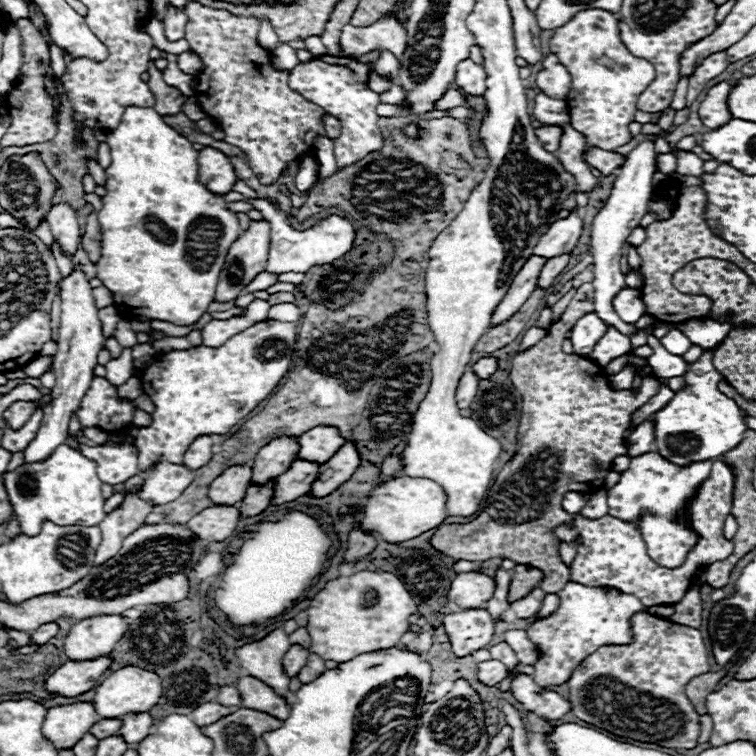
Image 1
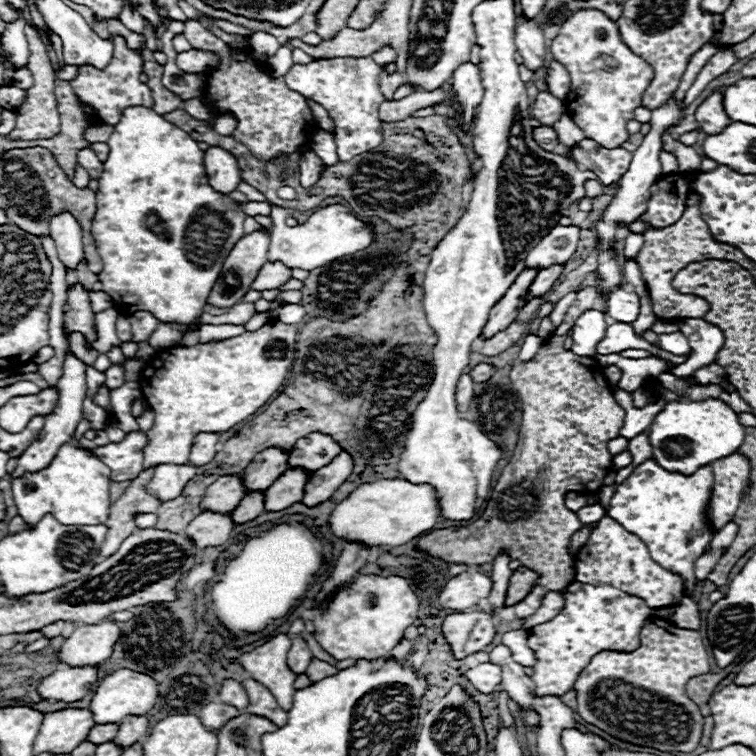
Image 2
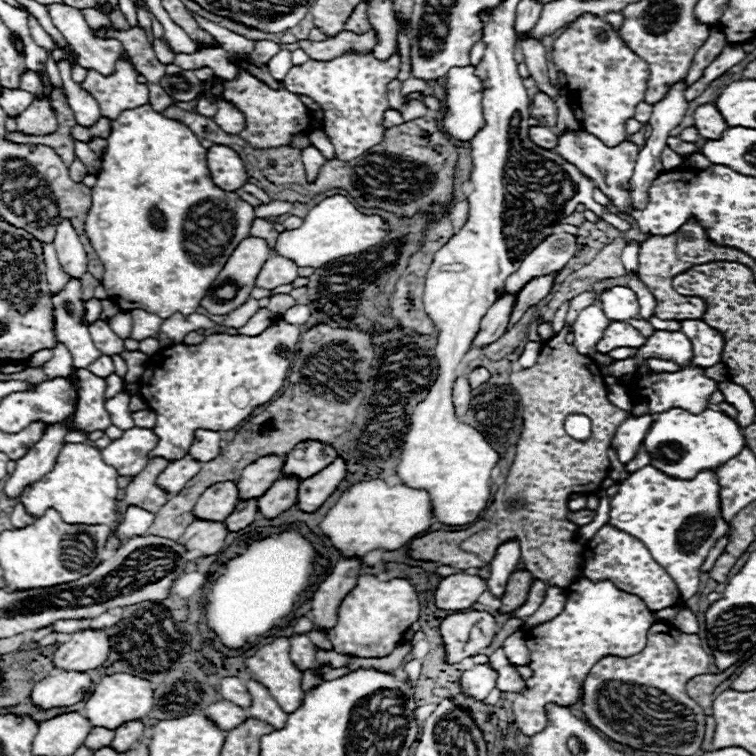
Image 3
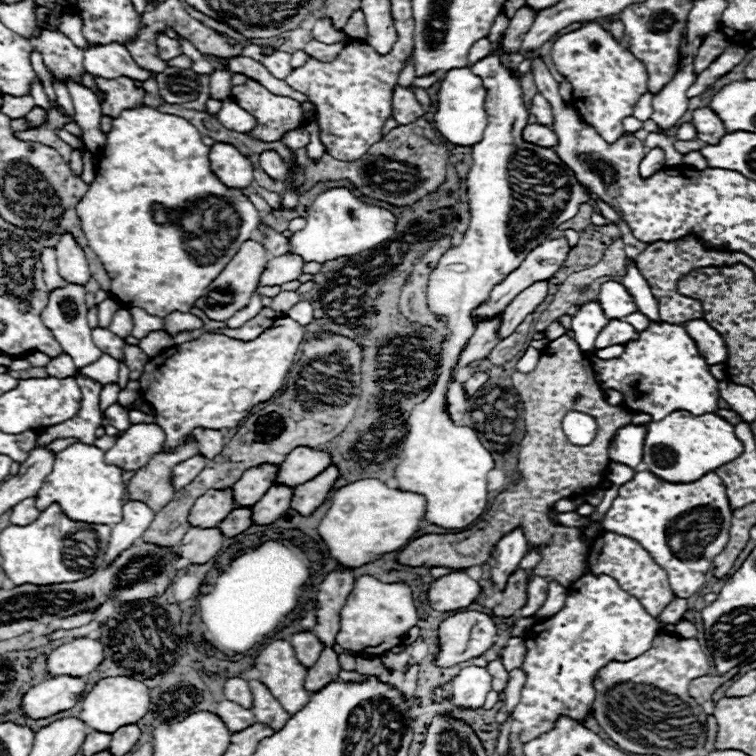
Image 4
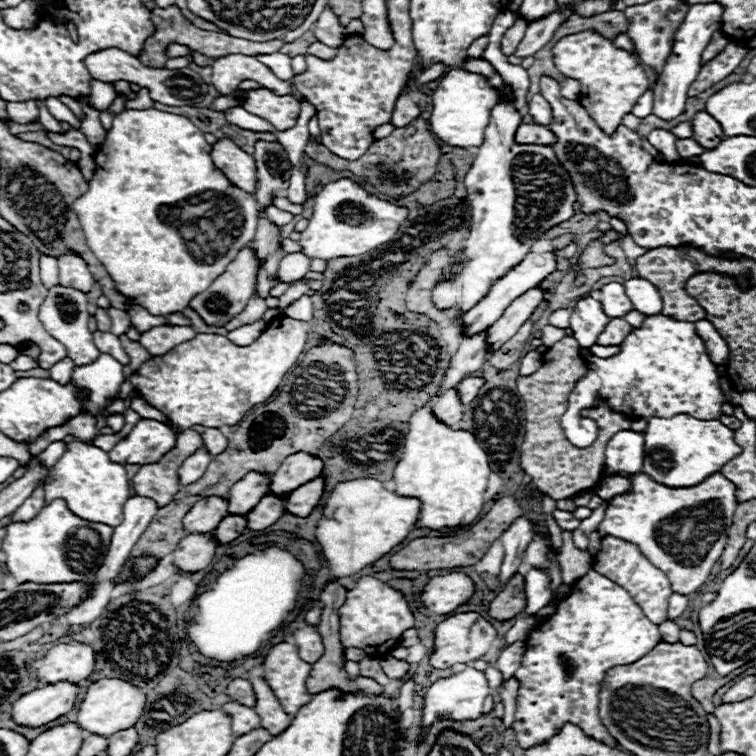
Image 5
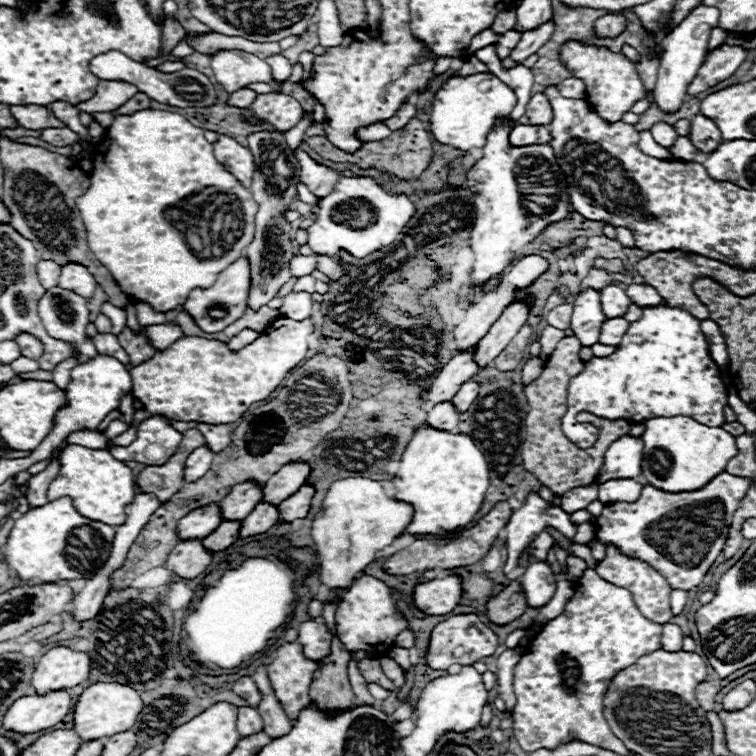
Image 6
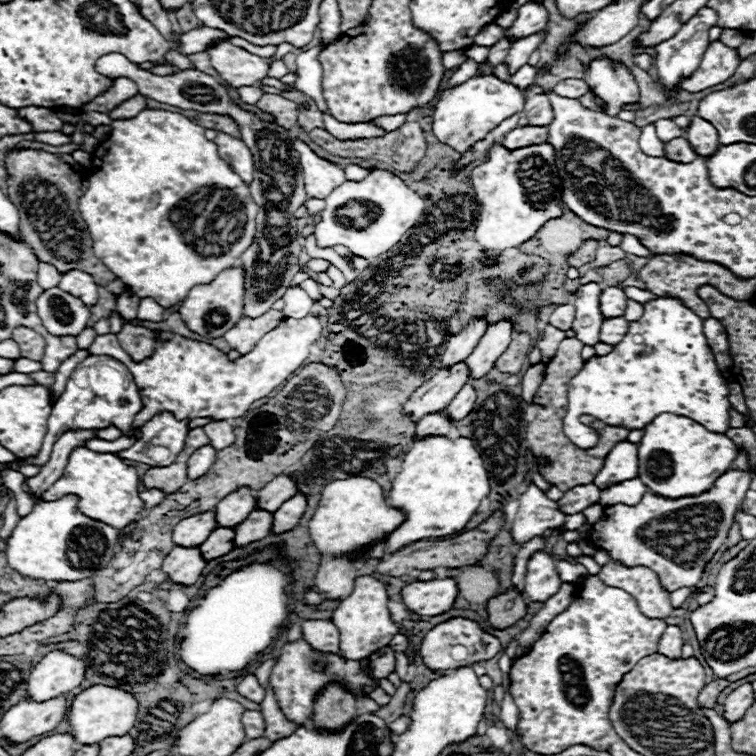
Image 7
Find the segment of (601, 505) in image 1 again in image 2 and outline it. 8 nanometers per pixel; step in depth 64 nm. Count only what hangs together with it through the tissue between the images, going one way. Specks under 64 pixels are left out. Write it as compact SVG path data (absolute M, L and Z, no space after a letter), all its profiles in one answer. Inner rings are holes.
M594 504L594 506L580 508L576 514L578 514L578 520L580 520L582 524L590 524L590 522L596 522L596 520L600 520L600 518L604 516L604 510L600 508L600 504Z

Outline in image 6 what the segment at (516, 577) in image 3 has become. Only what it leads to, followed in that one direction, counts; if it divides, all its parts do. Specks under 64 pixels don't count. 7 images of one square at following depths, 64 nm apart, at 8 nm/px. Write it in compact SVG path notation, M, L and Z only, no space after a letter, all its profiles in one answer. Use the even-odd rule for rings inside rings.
M514 580L498 596L490 598L486 608L488 608L488 618L492 624L502 626L502 624L508 624L508 622L520 618L528 608L522 584L518 580Z

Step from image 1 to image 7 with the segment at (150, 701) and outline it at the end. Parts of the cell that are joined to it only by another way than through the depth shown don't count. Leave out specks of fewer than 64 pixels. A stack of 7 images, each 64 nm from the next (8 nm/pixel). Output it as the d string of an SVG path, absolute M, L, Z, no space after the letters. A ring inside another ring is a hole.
M96 684L96 686L82 690L78 696L74 696L66 718L70 724L70 734L76 738L76 742L82 746L90 746L90 744L98 744L100 740L110 738L110 736L128 734L128 730L136 722L136 712L138 712L138 702L134 700L132 694L128 694L120 688Z

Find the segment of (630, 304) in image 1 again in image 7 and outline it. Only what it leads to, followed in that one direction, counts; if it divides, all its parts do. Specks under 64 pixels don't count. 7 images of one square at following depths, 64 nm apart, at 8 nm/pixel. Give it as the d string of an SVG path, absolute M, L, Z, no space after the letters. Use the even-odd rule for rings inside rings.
M608 286L602 290L600 294L600 312L604 314L604 318L616 318L616 316L624 316L626 310L626 294L620 288Z

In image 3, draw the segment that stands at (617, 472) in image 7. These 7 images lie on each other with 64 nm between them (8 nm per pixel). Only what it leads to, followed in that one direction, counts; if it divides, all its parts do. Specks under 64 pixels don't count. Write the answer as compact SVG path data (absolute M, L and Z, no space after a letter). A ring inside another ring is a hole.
M640 416L640 418L628 418L618 430L616 436L612 440L612 448L618 456L618 460L622 464L628 464L630 460L636 458L640 442L644 440L650 424L652 424L652 416Z

